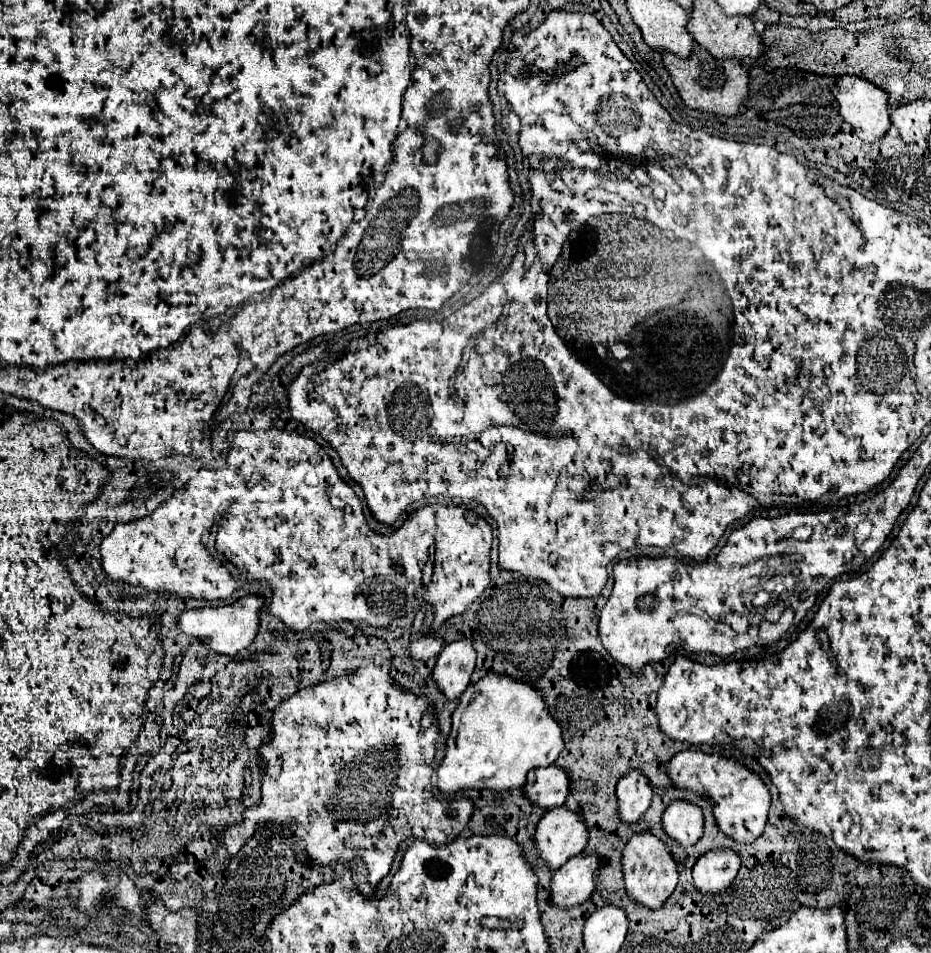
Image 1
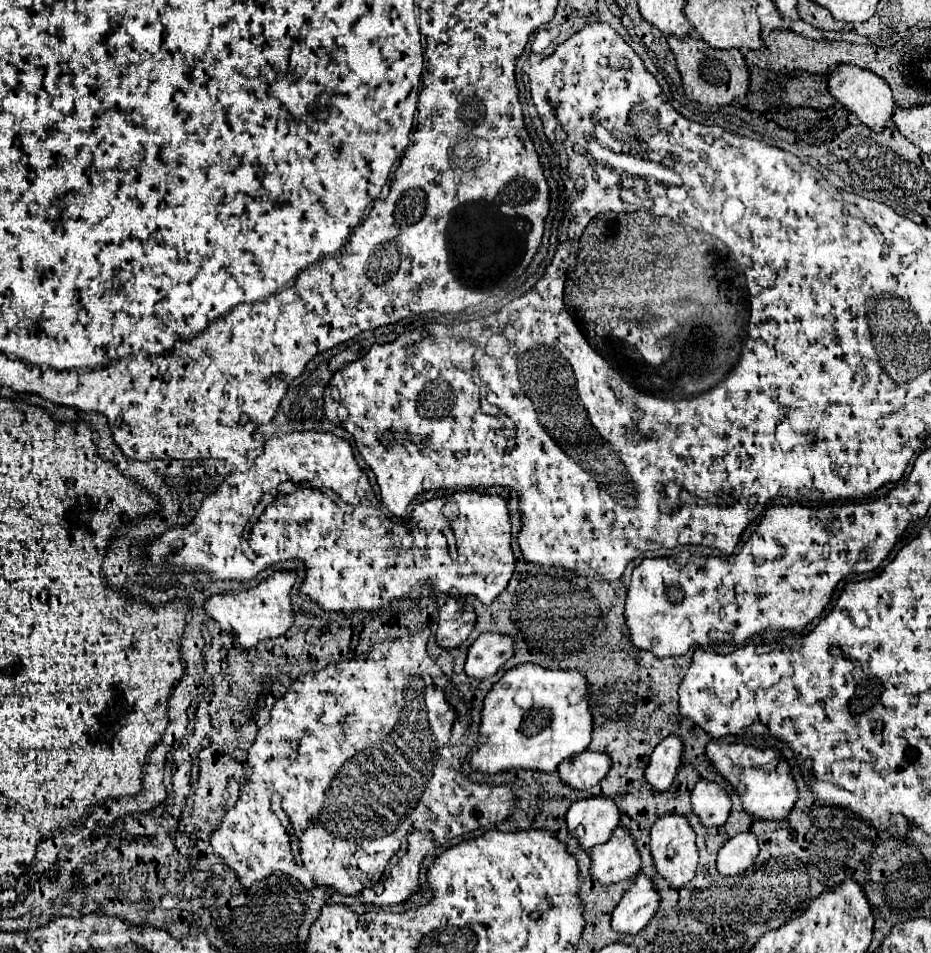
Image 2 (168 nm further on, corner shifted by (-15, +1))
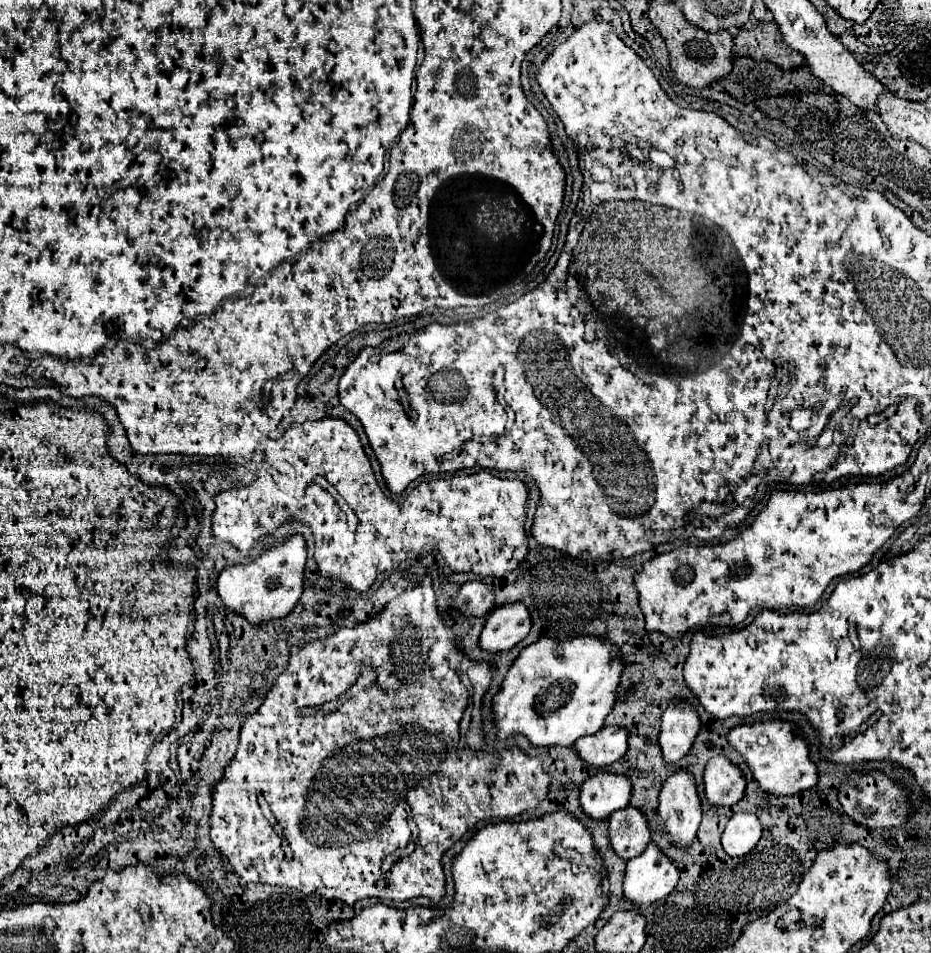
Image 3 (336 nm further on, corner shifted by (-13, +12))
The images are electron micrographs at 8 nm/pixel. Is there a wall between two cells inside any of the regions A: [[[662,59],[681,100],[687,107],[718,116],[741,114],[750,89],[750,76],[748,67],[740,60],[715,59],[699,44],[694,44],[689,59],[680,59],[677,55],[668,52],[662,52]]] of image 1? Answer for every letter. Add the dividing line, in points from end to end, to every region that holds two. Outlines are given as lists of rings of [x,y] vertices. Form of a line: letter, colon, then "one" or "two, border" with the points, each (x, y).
A: one

